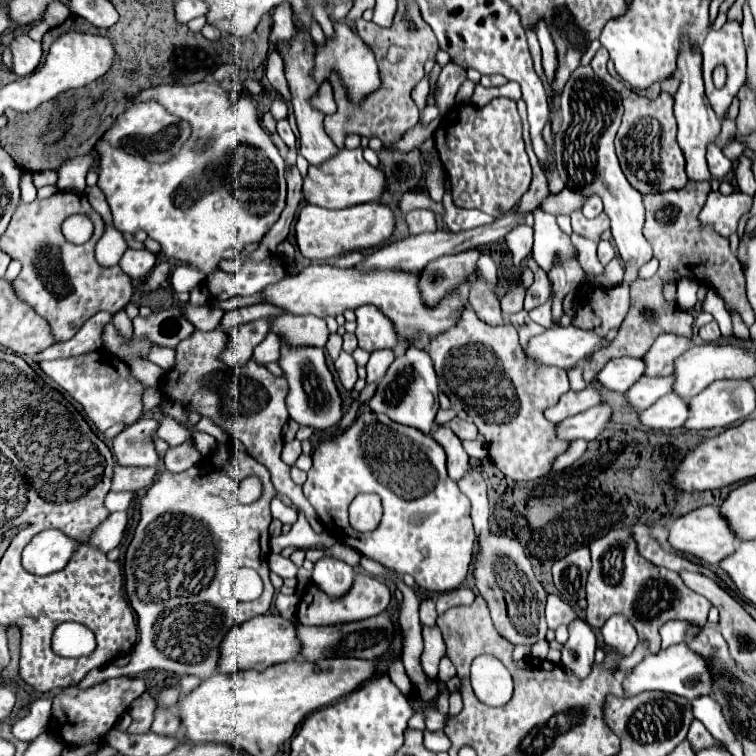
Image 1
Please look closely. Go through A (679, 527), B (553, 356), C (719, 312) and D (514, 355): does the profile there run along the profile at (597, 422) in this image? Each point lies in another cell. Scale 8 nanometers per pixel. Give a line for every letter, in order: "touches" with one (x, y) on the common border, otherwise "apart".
A: apart
B: apart
C: apart
D: touches (559, 438)

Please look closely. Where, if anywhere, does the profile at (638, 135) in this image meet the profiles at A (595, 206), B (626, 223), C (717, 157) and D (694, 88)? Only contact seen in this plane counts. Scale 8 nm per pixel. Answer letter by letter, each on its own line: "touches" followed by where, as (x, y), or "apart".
A: apart
B: touches (617, 130)
C: apart
D: touches (684, 161)

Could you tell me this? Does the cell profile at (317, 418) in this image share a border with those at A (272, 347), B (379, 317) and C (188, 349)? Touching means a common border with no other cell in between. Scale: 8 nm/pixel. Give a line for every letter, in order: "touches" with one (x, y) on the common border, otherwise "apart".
A: touches (280, 353)
B: apart
C: touches (287, 396)

